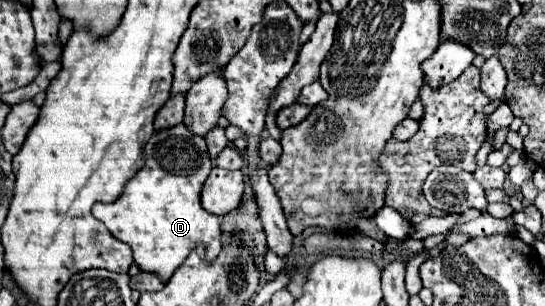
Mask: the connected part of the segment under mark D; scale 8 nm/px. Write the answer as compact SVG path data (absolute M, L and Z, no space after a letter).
M183 123L159 131L145 145L145 167L127 183L115 203L93 205L93 215L105 223L113 237L133 249L139 271L155 273L167 283L193 247L205 245L207 261L221 251L221 219L201 207L201 187L211 169L205 139L189 133Z

